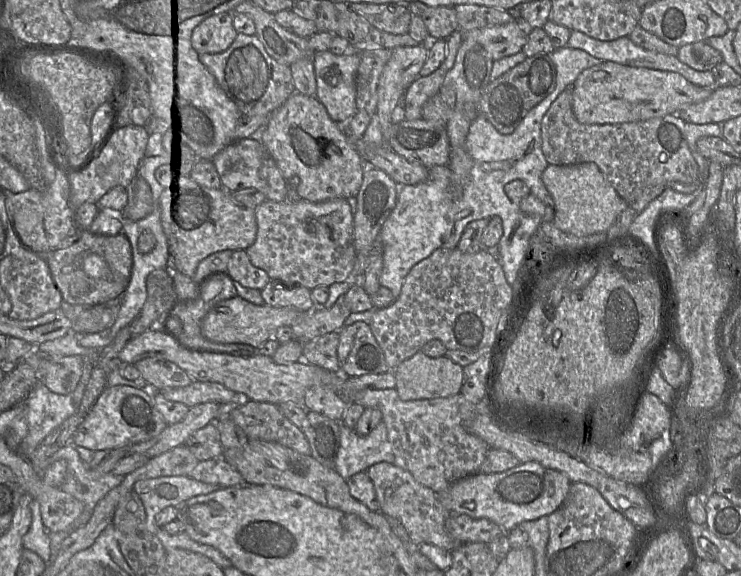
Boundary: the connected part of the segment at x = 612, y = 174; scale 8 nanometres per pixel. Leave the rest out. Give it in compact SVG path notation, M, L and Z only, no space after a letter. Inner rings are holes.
M572 85L566 88L551 104L541 122L542 152L548 164L570 165L595 163L606 180L637 213L657 198L671 182L692 183L697 180L699 167L694 159L685 134L685 121L678 114L643 121L619 124L582 124L572 110Z

